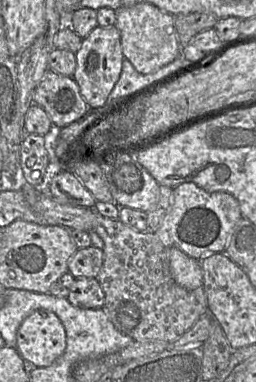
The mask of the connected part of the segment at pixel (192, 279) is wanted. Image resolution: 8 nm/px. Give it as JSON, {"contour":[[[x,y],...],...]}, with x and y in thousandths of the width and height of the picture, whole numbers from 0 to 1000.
{"contour":[[[688,647],[652,649],[660,704],[680,736],[707,751],[758,759],[793,746],[781,683],[738,673]]]}

